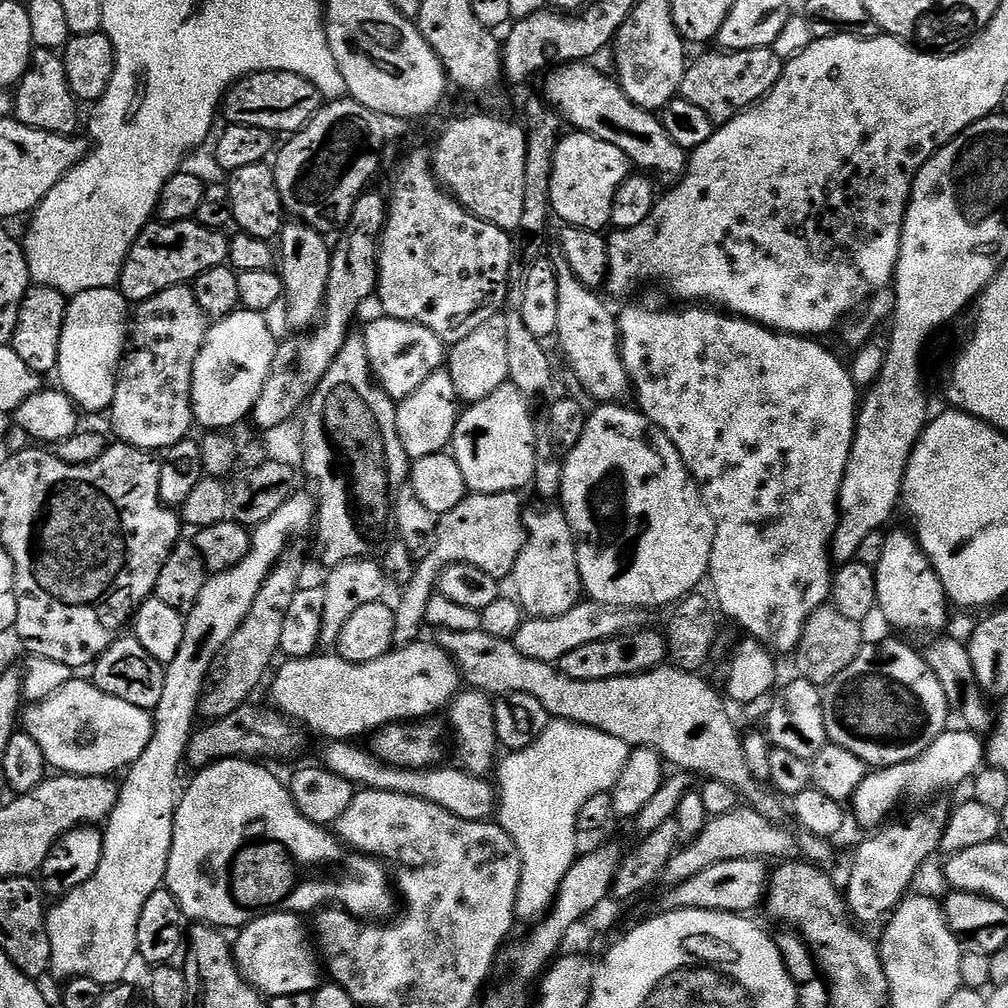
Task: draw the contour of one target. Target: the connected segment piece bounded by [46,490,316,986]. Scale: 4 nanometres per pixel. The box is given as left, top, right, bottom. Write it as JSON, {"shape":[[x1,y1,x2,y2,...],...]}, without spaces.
{"shape":[[301,490,293,491,290,499,282,505,278,510,274,510,274,514,270,514,270,518,266,518,266,522,255,525,251,529,252,545,246,554,246,558,242,558,242,562,238,562,238,566,234,566,225,572,218,572,209,575,206,586,202,586,202,594,198,594,198,602,196,605,188,609,186,619,184,621,184,637,182,638,182,646,178,649,178,654,174,658,174,662,170,662,164,670,164,681,162,682,162,698,158,701,158,706,154,709,154,723,152,725,152,737,150,738,150,746,146,746,146,750,142,750,142,754,135,762,127,769,128,777,122,780,120,784,120,793,118,794,118,802,114,806,114,810,108,815,106,823,103,825,102,831,104,834,104,845,102,846,102,862,98,862,98,870,94,870,94,874,88,879,85,884,78,886,74,890,70,890,70,894,59,897,55,901,56,904,47,909,48,917,48,933,50,934,50,950,52,951,52,966,51,971,57,972,63,978,71,978,81,976,82,978,94,978,94,982,105,986,115,986,125,979,124,976,128,972,128,967,132,964,132,959,137,959,136,943,138,942,138,917,142,915,142,906,146,906,146,898,150,898,150,894,154,894,154,890,158,890,164,884,164,875,166,874,166,866,170,856,170,842,174,834,174,814,178,803,178,788,176,792,176,775,180,772,180,764,185,763,186,753,188,751,188,743,192,737,192,733,198,724,198,713,200,710,200,695,202,694,202,686,206,674,210,670,210,666,214,662,214,658,218,654,218,650,222,650,222,646,226,646,226,642,230,642,230,638,234,634,234,630,238,630,238,626,242,626,242,622,246,618,246,614,250,612,250,606,254,604,254,598,258,598,258,590,262,586,262,582,272,572,273,566,284,555,286,549,293,543,295,536,304,536,313,531,316,522,316,497,311,491,300,492]]}

